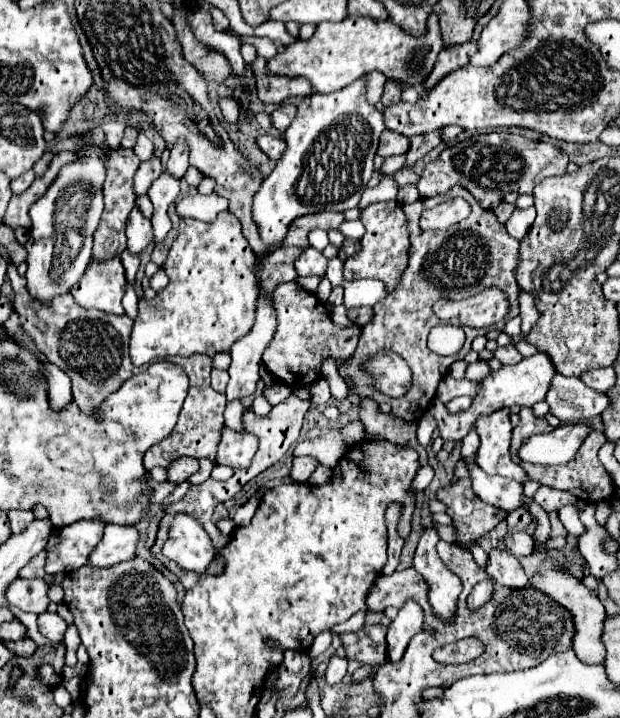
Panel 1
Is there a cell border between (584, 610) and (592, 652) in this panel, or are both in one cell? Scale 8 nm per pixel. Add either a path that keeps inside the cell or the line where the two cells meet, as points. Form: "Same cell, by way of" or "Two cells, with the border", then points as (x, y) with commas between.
Same cell, by way of (589, 630)

